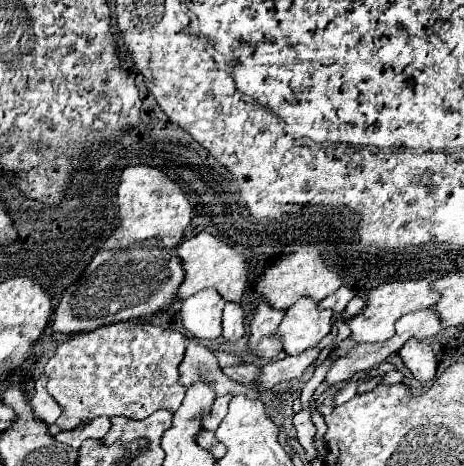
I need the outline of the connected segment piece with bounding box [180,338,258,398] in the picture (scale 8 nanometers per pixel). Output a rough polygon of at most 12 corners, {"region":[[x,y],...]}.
{"region":[[190,338],[180,364],[180,382],[190,386],[202,376],[214,384],[218,396],[256,390],[226,378],[216,356]]}

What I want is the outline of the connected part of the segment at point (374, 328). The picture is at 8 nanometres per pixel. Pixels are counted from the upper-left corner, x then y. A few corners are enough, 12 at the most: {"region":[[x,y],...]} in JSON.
{"region":[[430,278],[370,290],[348,320],[356,342],[384,342],[406,312],[432,308]]}

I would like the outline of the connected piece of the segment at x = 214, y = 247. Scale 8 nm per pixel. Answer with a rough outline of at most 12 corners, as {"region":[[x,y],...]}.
{"region":[[210,232],[178,250],[186,280],[178,300],[216,288],[240,300],[248,260]]}

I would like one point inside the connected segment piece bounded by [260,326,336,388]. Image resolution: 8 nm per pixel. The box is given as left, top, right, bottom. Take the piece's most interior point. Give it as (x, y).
(291, 367)

